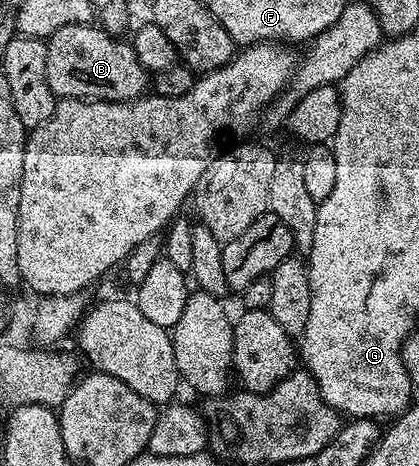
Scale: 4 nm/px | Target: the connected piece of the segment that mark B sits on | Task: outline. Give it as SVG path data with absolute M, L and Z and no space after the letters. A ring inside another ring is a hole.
M70 24L66 28L58 28L58 32L47 39L47 44L46 80L57 99L86 98L94 102L130 102L149 89L149 71L138 64L138 56L131 41L115 34L107 34L99 25Z

